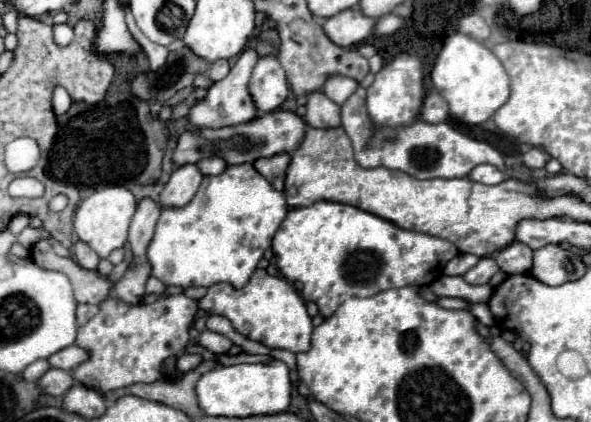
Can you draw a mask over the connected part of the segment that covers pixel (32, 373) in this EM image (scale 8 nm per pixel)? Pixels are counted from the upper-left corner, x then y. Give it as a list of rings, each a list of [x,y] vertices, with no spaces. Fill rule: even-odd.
[[[39,359],[39,361],[31,363],[31,365],[23,371],[23,379],[25,379],[25,381],[37,381],[49,367],[51,367],[51,365],[47,365],[45,359]]]

